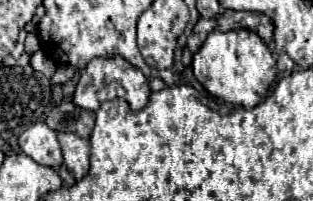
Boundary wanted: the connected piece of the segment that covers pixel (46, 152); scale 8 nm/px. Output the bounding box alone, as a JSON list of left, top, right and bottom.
[18,122,62,168]

